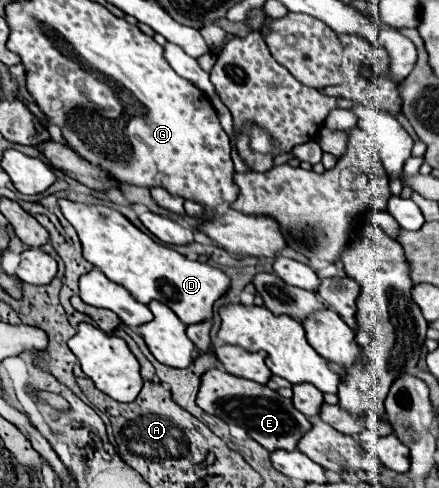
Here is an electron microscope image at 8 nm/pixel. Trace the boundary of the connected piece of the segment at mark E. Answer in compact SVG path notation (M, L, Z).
M210 368L202 374L202 384L196 402L204 412L222 418L228 424L238 424L246 428L248 436L260 446L264 446L268 452L296 450L298 440L310 430L308 418L294 408L292 400L282 398L278 392L258 382L236 378L222 368Z

